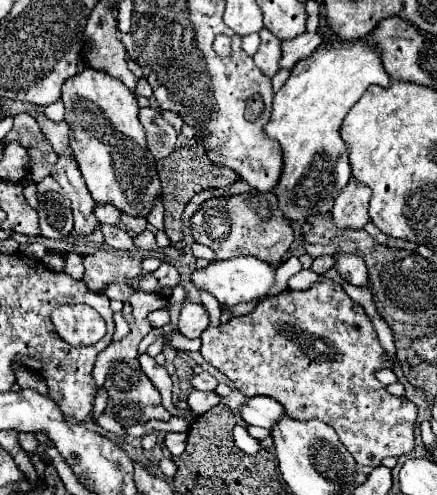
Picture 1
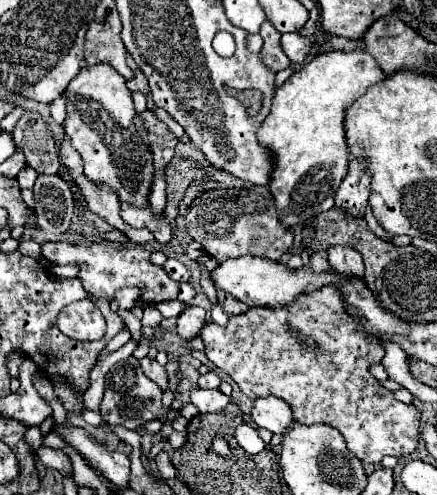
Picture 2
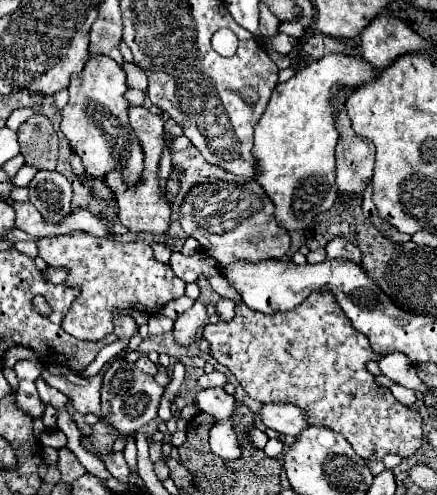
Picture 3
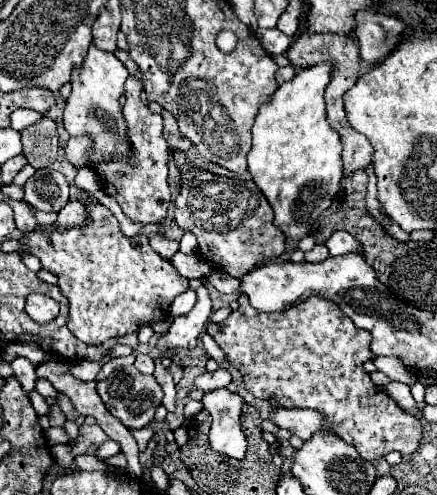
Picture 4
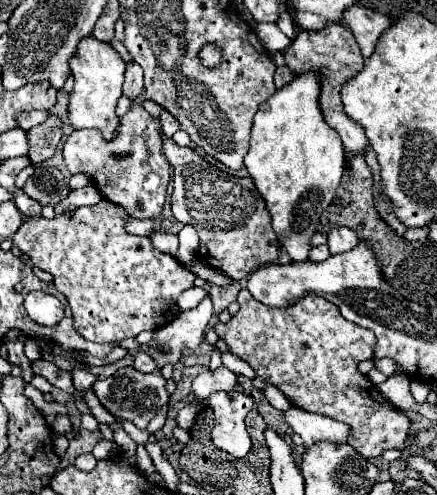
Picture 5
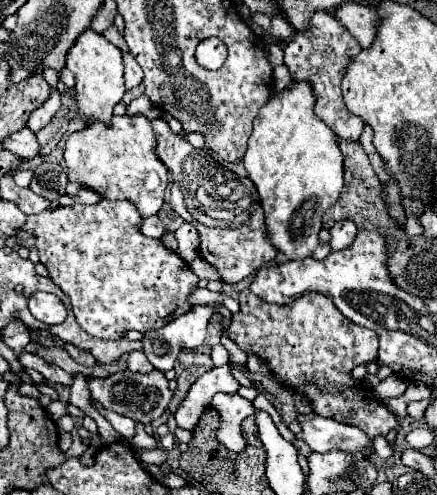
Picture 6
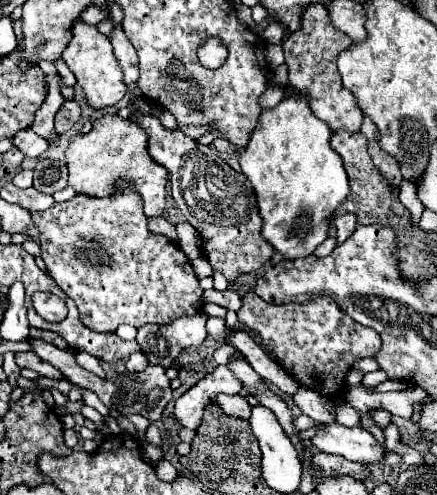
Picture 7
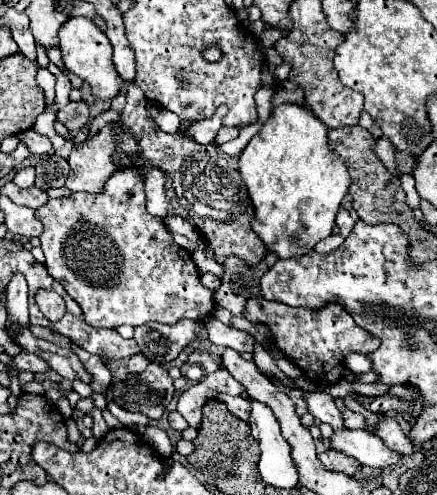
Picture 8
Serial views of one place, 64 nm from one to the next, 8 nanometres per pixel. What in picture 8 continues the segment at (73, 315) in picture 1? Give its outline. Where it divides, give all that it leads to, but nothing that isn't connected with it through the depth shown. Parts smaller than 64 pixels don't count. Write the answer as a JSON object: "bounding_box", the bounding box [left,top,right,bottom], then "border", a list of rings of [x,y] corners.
{"bounding_box":[36,170,214,328],"border":[[[120,170],[120,172],[116,172],[116,176],[112,176],[108,180],[108,184],[106,184],[106,188],[104,188],[104,192],[100,196],[92,196],[92,194],[86,194],[86,192],[74,192],[68,198],[50,200],[46,206],[42,206],[42,208],[36,210],[36,218],[44,226],[44,232],[40,236],[42,250],[44,250],[44,256],[46,256],[46,264],[44,266],[52,274],[52,278],[58,280],[62,284],[62,288],[78,302],[78,306],[84,312],[84,320],[90,326],[94,326],[94,328],[118,328],[122,324],[140,326],[140,324],[146,324],[146,322],[152,322],[152,320],[162,322],[162,324],[176,324],[180,318],[206,320],[210,316],[210,312],[214,310],[212,290],[208,290],[208,288],[202,286],[200,274],[198,274],[198,268],[196,268],[192,256],[174,242],[174,238],[168,232],[164,220],[156,220],[156,216],[148,216],[148,210],[146,210],[146,204],[144,204],[144,184],[142,184],[140,174],[136,170]]]}

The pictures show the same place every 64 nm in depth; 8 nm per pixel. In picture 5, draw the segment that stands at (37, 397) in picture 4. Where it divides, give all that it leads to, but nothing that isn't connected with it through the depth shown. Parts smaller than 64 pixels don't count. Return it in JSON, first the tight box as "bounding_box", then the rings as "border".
{"bounding_box":[24,384,68,416],"border":[[[31,384],[25,386],[24,394],[30,398],[34,406],[40,411],[44,416],[51,414],[62,414],[68,415],[67,408],[57,402],[46,402],[38,389],[34,388]]]}

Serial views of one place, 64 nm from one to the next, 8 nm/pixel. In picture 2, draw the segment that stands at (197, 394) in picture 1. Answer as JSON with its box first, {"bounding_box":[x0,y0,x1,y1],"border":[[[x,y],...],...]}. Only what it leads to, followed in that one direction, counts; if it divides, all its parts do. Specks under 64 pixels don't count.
{"bounding_box":[190,390,230,412],"border":[[[194,390],[190,394],[190,402],[198,408],[198,412],[220,412],[230,402],[220,390]]]}

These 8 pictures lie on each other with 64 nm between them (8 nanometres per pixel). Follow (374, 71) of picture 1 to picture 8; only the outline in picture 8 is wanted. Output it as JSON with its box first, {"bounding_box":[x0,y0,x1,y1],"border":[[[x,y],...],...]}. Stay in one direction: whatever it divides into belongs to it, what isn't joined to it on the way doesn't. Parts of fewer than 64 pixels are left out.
{"bounding_box":[240,104,350,258],"border":[[[280,104],[272,110],[270,118],[240,154],[240,174],[256,208],[256,218],[252,222],[254,232],[272,252],[278,248],[280,256],[284,258],[308,254],[320,240],[332,234],[340,202],[350,188],[350,176],[344,162],[328,144],[328,126],[320,122],[308,108],[298,104]]]}

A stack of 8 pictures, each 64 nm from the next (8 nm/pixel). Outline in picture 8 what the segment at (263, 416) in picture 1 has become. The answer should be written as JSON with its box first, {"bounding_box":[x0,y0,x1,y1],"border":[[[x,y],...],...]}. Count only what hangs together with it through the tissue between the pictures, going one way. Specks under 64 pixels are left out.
{"bounding_box":[330,430,400,468],"border":[[[334,430],[330,436],[330,448],[358,460],[362,466],[386,468],[400,464],[400,454],[388,450],[376,434],[366,430]]]}

